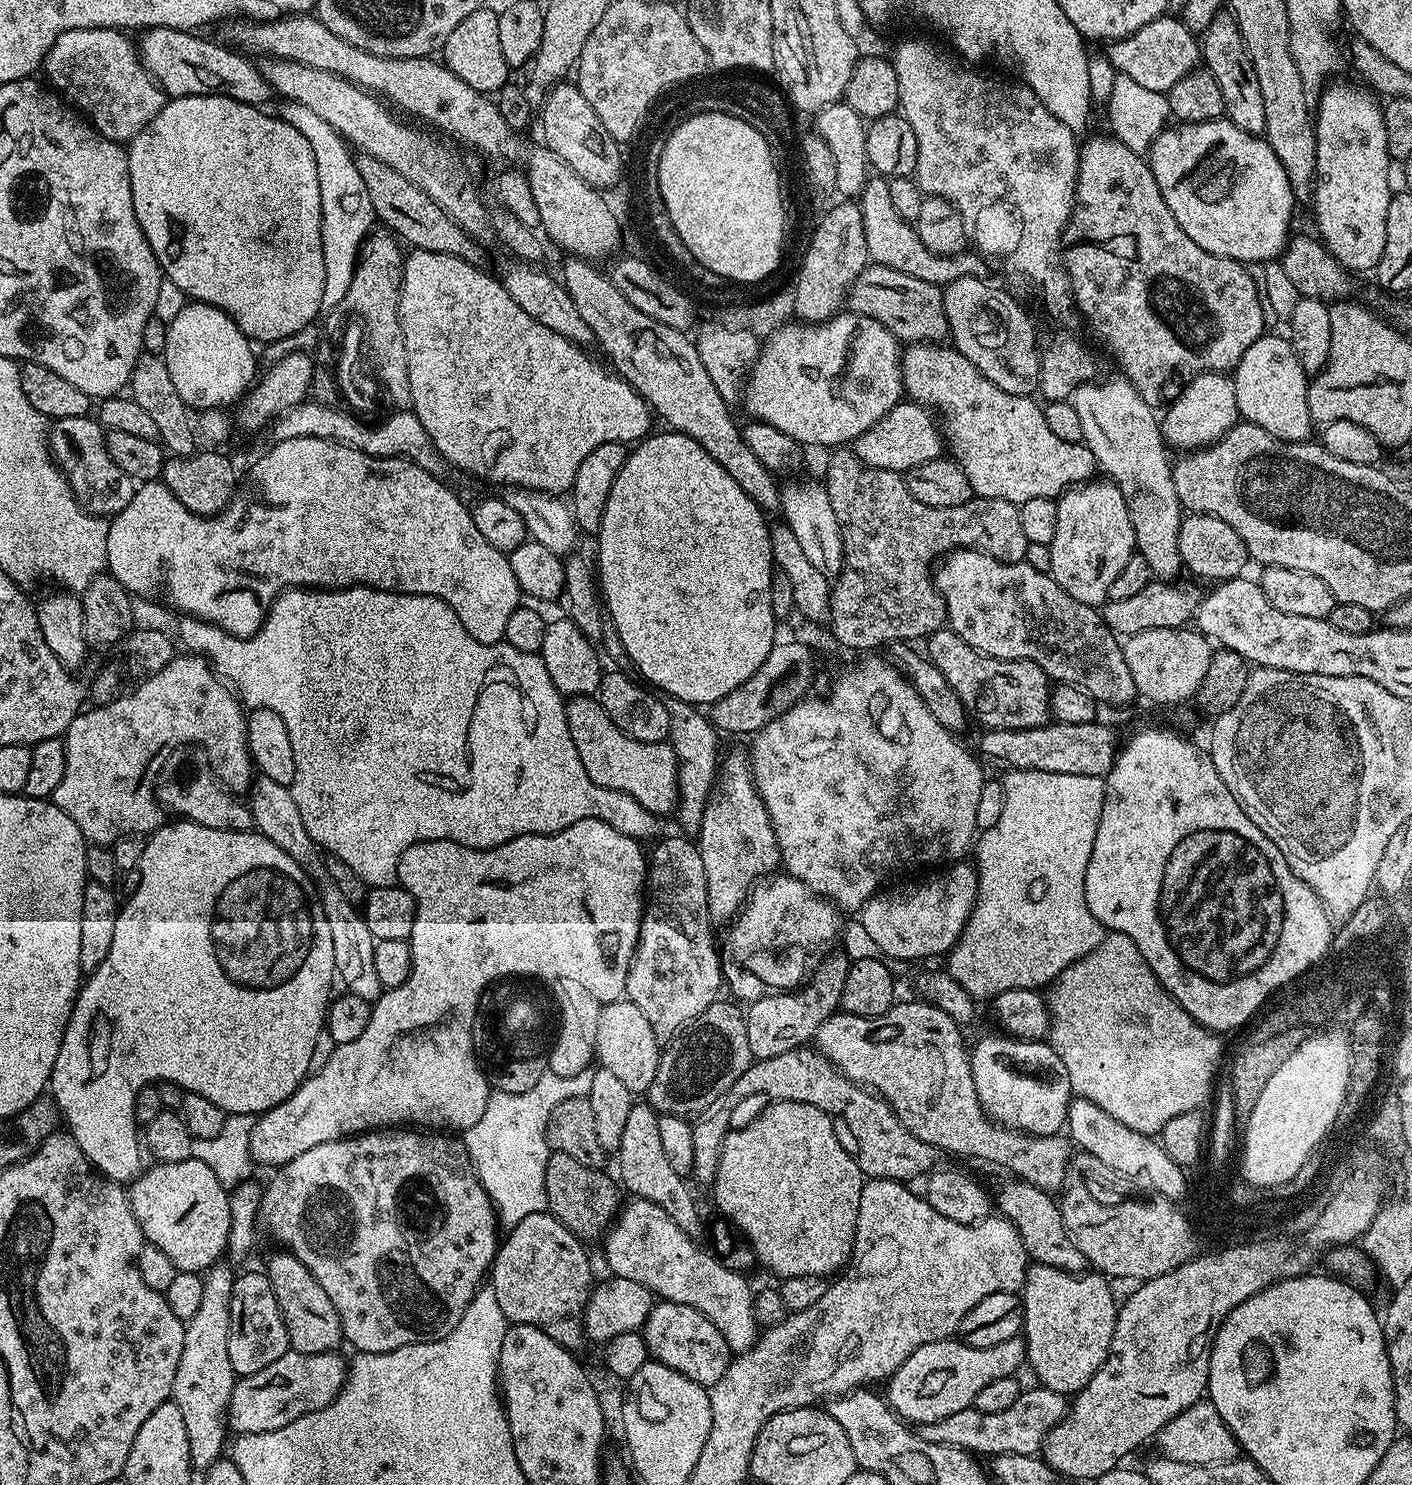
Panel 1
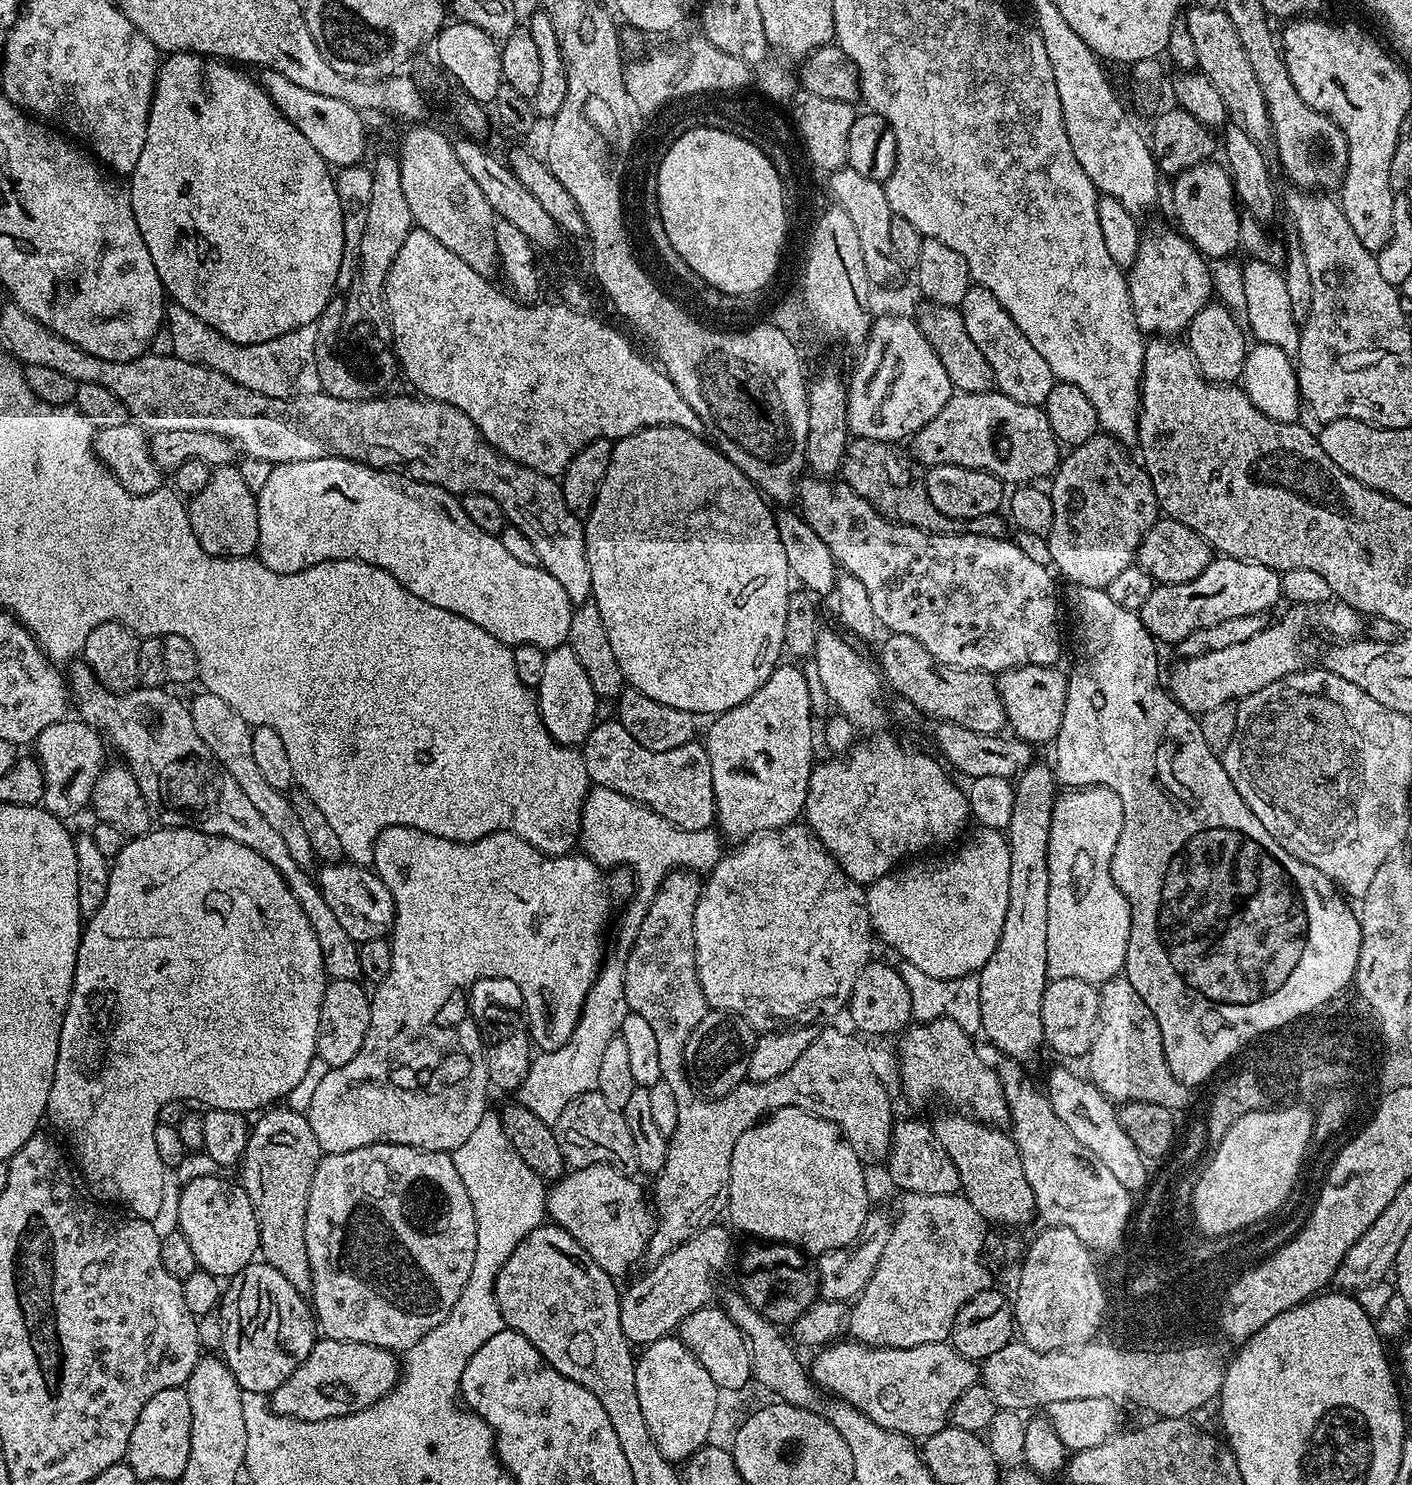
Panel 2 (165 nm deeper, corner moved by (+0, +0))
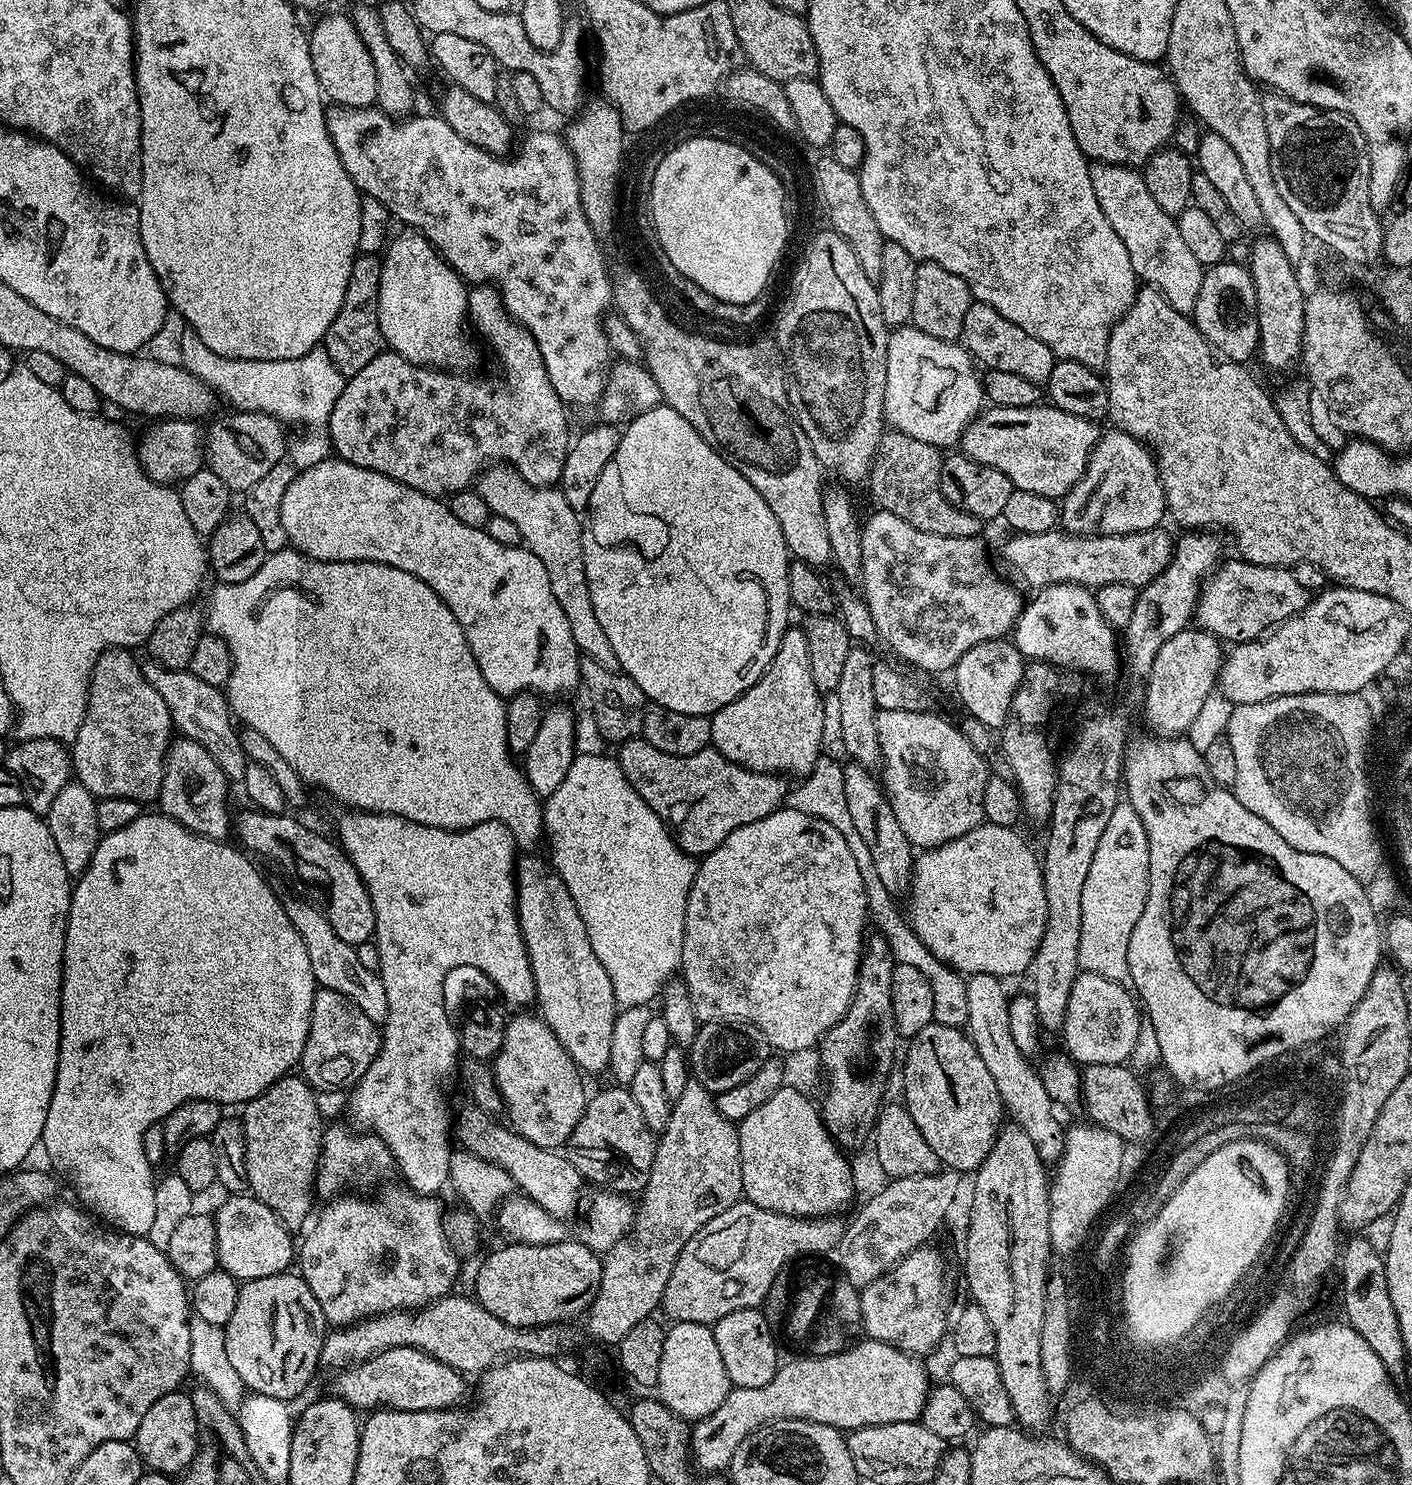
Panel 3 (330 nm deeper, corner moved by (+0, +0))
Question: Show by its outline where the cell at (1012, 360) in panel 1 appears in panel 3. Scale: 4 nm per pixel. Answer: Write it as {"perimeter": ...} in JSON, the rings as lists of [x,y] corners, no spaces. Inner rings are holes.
{"perimeter":[[[973,302],[970,310],[966,310],[966,322],[962,324],[962,343],[977,365],[993,372],[1018,374],[1026,378],[1026,382],[1047,385],[1050,370],[1054,370],[1058,357],[1046,346],[1046,342],[1038,342],[1038,338],[1030,338],[1022,326],[1014,326],[1010,318],[1002,318],[994,306],[986,306]]]}

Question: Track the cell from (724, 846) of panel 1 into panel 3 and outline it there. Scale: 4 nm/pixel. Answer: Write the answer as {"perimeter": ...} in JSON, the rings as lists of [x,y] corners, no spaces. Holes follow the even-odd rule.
{"perimeter":[[[789,626],[784,631],[782,642],[778,642],[778,650],[762,678],[758,678],[758,682],[754,682],[754,686],[750,686],[746,694],[734,698],[730,706],[722,706],[722,710],[710,717],[711,747],[720,751],[726,759],[755,772],[793,772],[797,778],[805,778],[814,770],[814,764],[821,756],[822,724],[826,713],[820,700],[823,700],[822,694],[814,686],[814,677],[810,674],[810,650],[806,647],[806,634],[803,627]]]}

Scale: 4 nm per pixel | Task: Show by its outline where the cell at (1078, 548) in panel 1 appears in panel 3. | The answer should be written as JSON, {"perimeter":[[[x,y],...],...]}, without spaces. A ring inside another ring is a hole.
{"perimeter":[[[1119,430],[1105,431],[1090,458],[1082,478],[1062,498],[1059,523],[1063,531],[1073,536],[1121,536],[1131,532],[1141,532],[1157,527],[1160,519],[1165,519],[1164,487],[1160,481],[1160,471],[1156,469],[1156,457],[1151,448],[1138,438]]]}

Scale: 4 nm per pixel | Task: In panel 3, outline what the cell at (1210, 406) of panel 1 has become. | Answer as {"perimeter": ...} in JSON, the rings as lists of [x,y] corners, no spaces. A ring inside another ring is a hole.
{"perimeter":[[[1221,262],[1204,269],[1202,290],[1198,290],[1198,302],[1190,313],[1196,329],[1226,360],[1248,362],[1257,355],[1260,347],[1260,331],[1256,317],[1254,278],[1247,267],[1235,262]]]}

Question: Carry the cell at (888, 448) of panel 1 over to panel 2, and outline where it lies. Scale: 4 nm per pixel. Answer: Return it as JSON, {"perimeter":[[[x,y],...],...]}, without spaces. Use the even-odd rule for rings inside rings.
{"perimeter":[[[998,390],[990,392],[956,392],[911,437],[910,455],[925,469],[939,464],[966,466],[989,472],[1008,486],[1024,486],[1029,482],[1051,477],[1062,459],[1062,445],[1057,440],[1043,407],[1026,406],[1003,396]]]}

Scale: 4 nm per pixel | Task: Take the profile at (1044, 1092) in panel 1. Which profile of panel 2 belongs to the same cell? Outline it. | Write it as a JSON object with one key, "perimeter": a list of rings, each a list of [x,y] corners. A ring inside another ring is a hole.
{"perimeter":[[[1039,762],[1029,764],[1014,780],[1013,814],[1006,829],[1006,839],[1010,850],[1010,898],[1006,906],[1005,921],[994,954],[986,966],[979,970],[979,1001],[981,1003],[980,1032],[988,1035],[988,1040],[1001,1053],[1001,1057],[1015,1060],[1021,1066],[1028,1063],[1045,1047],[1042,1026],[1042,994],[1048,985],[1046,970],[1046,926],[1048,925],[1048,895],[1050,876],[1048,874],[1048,842],[1052,825],[1052,807],[1058,795],[1058,785],[1053,769]]]}

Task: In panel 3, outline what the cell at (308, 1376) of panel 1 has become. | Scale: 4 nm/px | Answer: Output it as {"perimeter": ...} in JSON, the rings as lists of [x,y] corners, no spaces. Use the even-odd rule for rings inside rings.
{"perimeter":[[[391,1348],[333,1376],[336,1377],[332,1380],[331,1395],[344,1400],[354,1410],[393,1408],[399,1412],[443,1412],[455,1409],[455,1404],[464,1400],[465,1377],[416,1348]]]}

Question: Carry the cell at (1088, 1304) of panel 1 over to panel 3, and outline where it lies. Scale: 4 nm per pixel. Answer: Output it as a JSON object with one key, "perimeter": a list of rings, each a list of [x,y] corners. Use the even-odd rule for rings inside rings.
{"perimeter":[[[1083,1122],[1070,1127],[1064,1134],[1064,1151],[1060,1153],[1059,1160],[1055,1161],[1053,1171],[1050,1176],[1048,1186],[1048,1204],[1050,1206],[1050,1238],[1052,1239],[1051,1251],[1059,1254],[1069,1254],[1077,1251],[1085,1242],[1088,1231],[1093,1230],[1096,1222],[1092,1216],[1096,1216],[1096,1210],[1100,1204],[1107,1200],[1109,1188],[1112,1187],[1112,1179],[1116,1174],[1117,1165],[1120,1158],[1120,1143],[1122,1138],[1115,1138],[1106,1132],[1100,1131],[1095,1124]]]}

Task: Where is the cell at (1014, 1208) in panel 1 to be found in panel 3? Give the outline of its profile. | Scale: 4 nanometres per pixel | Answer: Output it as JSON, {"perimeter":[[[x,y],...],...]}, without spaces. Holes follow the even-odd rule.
{"perimeter":[[[933,1022],[918,1030],[918,1034],[911,1037],[907,1044],[902,1103],[907,1108],[910,1118],[914,1118],[914,1126],[922,1130],[922,1138],[926,1138],[930,1150],[938,1154],[945,1169],[961,1174],[975,1173],[986,1158],[986,1154],[992,1149],[996,1133],[1002,1124],[1000,1095],[998,1086],[994,1086],[994,1078],[990,1078],[990,1070],[986,1070],[978,1050],[959,1027]]]}

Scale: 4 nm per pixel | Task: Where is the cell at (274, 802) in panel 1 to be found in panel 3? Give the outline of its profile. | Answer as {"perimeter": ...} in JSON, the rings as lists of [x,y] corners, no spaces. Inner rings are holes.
{"perimeter":[[[148,662],[143,669],[150,686],[158,690],[158,698],[166,702],[175,731],[185,740],[198,742],[198,746],[202,746],[202,750],[206,750],[206,754],[218,762],[222,774],[226,774],[229,781],[243,781],[250,761],[243,752],[238,724],[228,707],[227,695],[221,689],[210,686],[210,682],[202,682],[202,678],[182,668],[170,670],[161,664]]]}

